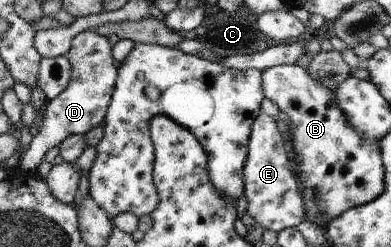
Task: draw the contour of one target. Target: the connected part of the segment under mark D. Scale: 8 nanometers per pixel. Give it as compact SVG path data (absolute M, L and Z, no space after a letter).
M80 32L72 40L67 58L71 65L70 82L64 92L47 101L42 127L32 138L29 149L20 158L21 171L36 173L50 148L61 145L66 138L73 137L74 134L87 134L105 121L108 106L113 98L119 66L117 60L113 58L113 45L110 44L110 40L105 35L100 36L98 32Z

